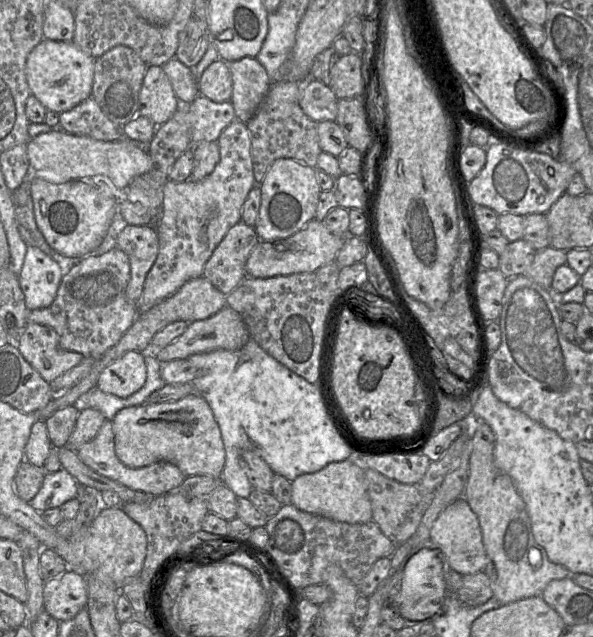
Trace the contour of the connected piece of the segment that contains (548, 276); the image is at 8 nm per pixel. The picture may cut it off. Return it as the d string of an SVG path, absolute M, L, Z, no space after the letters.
M551 246L537 249L532 263L523 275L545 289L551 289L556 269L567 262L566 252Z

